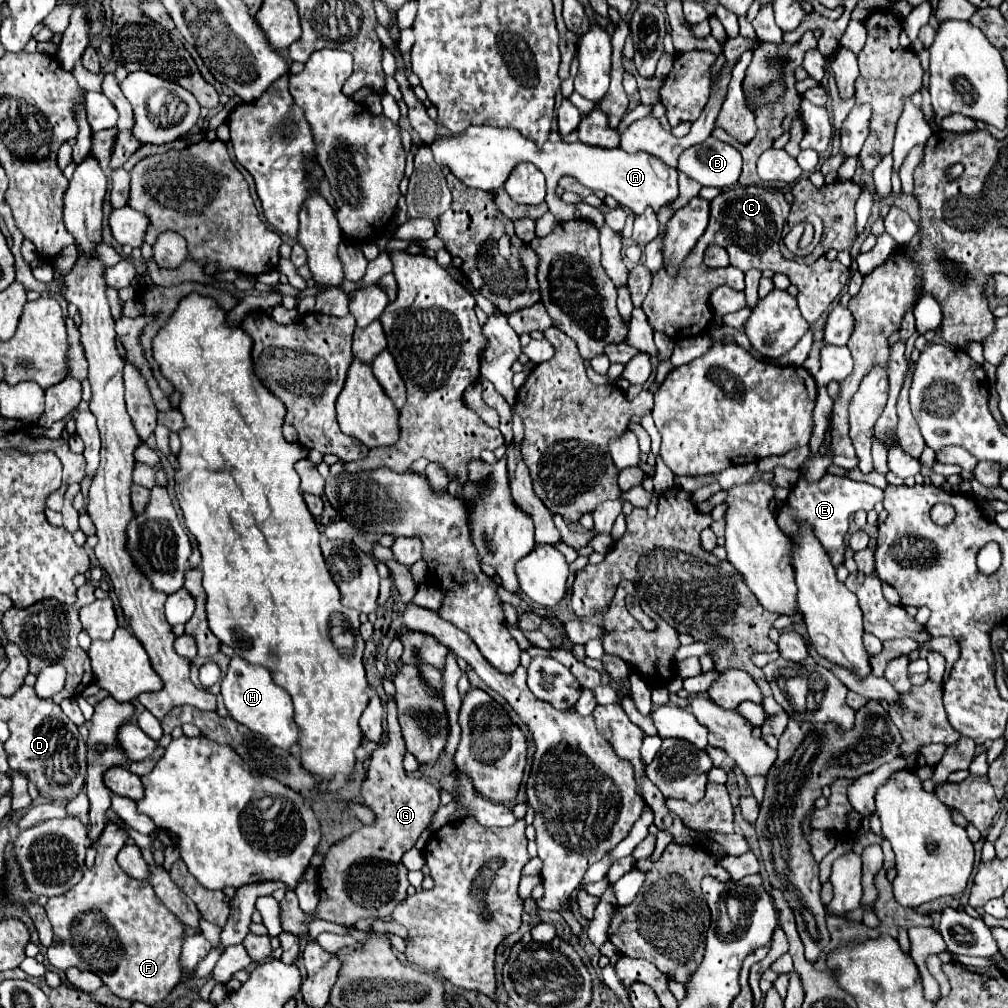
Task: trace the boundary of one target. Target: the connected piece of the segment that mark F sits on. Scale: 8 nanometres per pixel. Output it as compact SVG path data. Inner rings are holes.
M107 821L97 841L95 865L83 873L83 879L73 889L47 901L45 911L57 939L47 951L47 961L61 971L71 967L93 971L113 995L151 1007L163 1001L181 977L179 955L185 931L183 923L163 907L149 883L131 879L119 869L115 857L127 837L123 825ZM91 917L103 919L109 927L75 927L77 921Z

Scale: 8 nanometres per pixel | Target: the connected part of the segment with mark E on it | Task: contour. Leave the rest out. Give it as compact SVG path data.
M825 475L819 483L807 483L799 479L793 491L789 493L789 497L781 503L777 511L777 523L789 537L795 537L799 527L807 523L813 535L825 547L827 555L831 557L831 565L837 569L845 561L845 549L847 549L845 535L849 531L849 517L859 509L871 511L877 503L882 501L883 491L865 481L853 481L853 479L837 477L837 475Z

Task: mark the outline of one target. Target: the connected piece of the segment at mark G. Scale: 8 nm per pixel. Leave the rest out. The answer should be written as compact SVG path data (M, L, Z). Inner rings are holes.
M387 695L387 737L375 749L367 779L361 785L363 805L375 813L371 825L363 825L349 837L333 843L319 869L319 903L315 913L305 913L299 907L295 891L287 891L281 901L281 925L283 931L297 935L303 941L311 941L309 923L313 919L325 919L335 923L353 925L357 919L391 915L395 905L407 897L407 869L401 863L401 855L413 847L417 837L427 829L435 811L439 809L439 791L423 777L409 777L403 769L403 755L407 753L401 729L397 723L397 705L393 695Z

